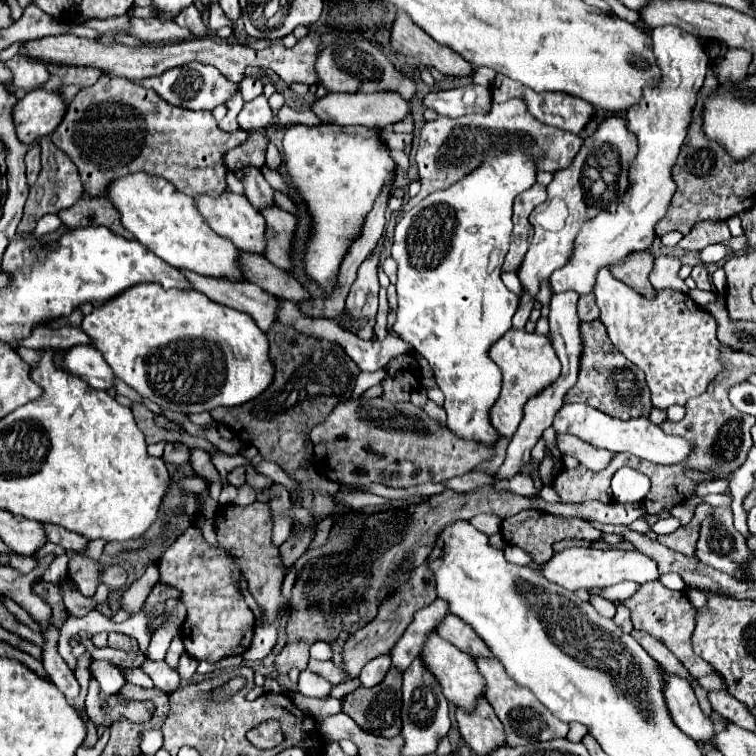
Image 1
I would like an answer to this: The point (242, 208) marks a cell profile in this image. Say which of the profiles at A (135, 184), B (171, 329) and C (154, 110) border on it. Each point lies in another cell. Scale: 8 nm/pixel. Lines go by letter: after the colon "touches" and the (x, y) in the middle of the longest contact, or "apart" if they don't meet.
A: touches (214, 230)
B: apart
C: touches (209, 193)

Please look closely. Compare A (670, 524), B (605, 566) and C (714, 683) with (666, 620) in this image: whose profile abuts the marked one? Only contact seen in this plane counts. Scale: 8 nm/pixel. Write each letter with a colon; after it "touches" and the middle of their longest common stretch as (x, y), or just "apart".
A: apart
B: touches (649, 581)
C: touches (706, 675)

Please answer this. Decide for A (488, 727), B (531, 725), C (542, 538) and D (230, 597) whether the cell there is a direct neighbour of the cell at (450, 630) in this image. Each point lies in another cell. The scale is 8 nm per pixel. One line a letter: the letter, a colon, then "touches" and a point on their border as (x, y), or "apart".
A: apart
B: touches (483, 656)
C: apart
D: apart

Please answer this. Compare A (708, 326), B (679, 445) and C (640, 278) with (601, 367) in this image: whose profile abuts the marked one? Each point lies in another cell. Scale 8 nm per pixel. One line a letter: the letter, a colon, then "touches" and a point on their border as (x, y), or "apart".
A: touches (628, 360)
B: touches (605, 412)
C: apart

